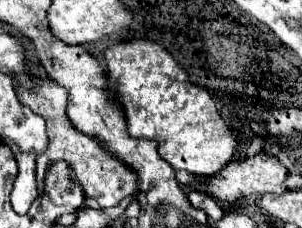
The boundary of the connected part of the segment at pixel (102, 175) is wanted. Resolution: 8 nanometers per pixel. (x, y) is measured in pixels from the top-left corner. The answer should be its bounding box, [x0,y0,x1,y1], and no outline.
[16,75,138,207]

